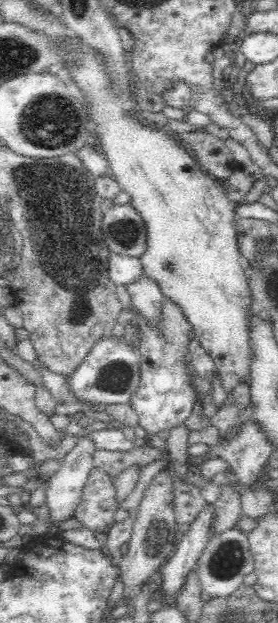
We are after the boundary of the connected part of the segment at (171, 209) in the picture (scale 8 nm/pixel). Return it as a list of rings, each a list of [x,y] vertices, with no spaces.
[[[87,45],[82,46],[82,54],[82,59],[70,68],[68,74],[75,82],[74,89],[81,90],[87,101],[88,115],[95,125],[92,127],[101,141],[113,177],[117,179],[121,191],[131,196],[130,204],[147,223],[147,250],[139,258],[143,273],[159,283],[162,294],[184,310],[192,324],[194,336],[211,356],[223,388],[230,394],[239,380],[247,378],[249,381],[250,378],[251,349],[245,308],[255,303],[251,298],[248,272],[236,239],[234,203],[227,199],[222,183],[202,172],[203,168],[196,164],[173,133],[132,117],[130,110],[135,109],[132,98],[117,99],[109,95],[109,79],[103,71],[101,55]]]

